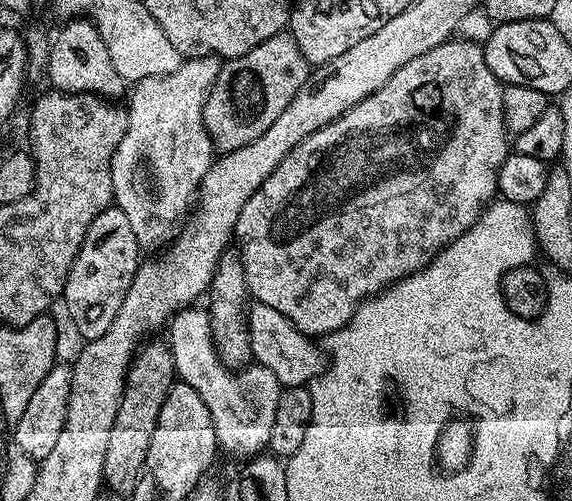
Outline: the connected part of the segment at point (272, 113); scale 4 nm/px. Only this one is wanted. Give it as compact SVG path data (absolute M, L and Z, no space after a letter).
M288 32L263 40L263 44L243 56L222 61L219 76L215 84L211 84L211 92L203 104L203 124L214 147L224 152L259 140L259 136L279 120L295 92L303 88L310 69L311 63L299 52L299 44L295 44Z

